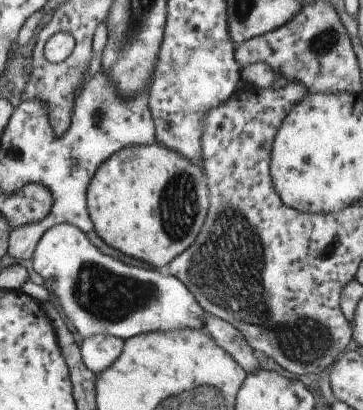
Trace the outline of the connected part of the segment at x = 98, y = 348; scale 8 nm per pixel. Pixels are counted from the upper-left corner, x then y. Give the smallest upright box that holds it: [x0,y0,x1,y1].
[79,334,124,374]

